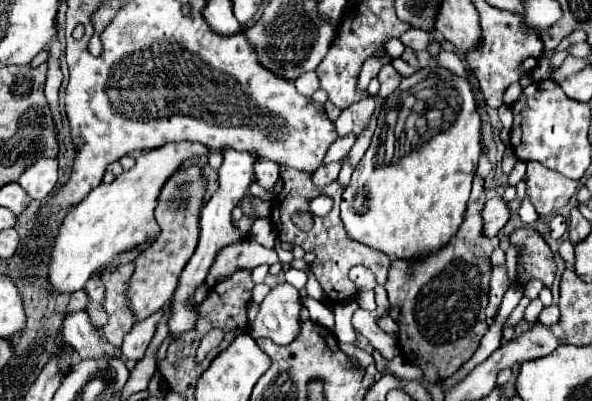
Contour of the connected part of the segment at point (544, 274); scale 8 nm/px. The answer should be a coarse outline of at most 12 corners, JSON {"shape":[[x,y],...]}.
{"shape":[[521,227],[511,243],[525,245],[529,279],[551,287],[557,265],[553,251],[535,229]]}

